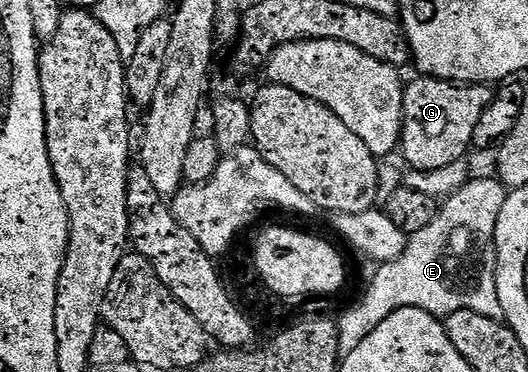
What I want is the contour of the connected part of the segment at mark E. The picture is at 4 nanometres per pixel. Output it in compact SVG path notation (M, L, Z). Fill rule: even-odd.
M499 178L472 179L442 203L434 221L410 236L408 248L399 259L375 268L376 276L368 292L344 316L339 316L341 352L354 350L370 333L374 333L374 329L378 329L378 325L382 325L382 321L386 321L386 317L390 317L390 313L403 307L417 307L437 317L473 311L503 320L504 310L496 280L496 226L508 193L509 188ZM456 231L464 235L460 248L454 235Z

